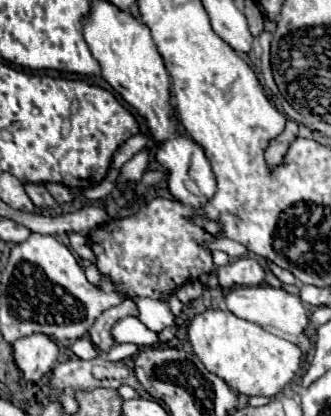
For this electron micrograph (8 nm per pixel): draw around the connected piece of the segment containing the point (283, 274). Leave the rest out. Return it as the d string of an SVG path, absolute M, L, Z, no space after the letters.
M265 259L263 263L265 263L265 267L267 267L267 269L269 269L269 271L271 271L271 273L281 281L281 283L285 283L285 285L295 285L295 283L297 283L297 279L295 279L287 269L281 269L281 267L273 265L273 263L267 261L267 259Z

